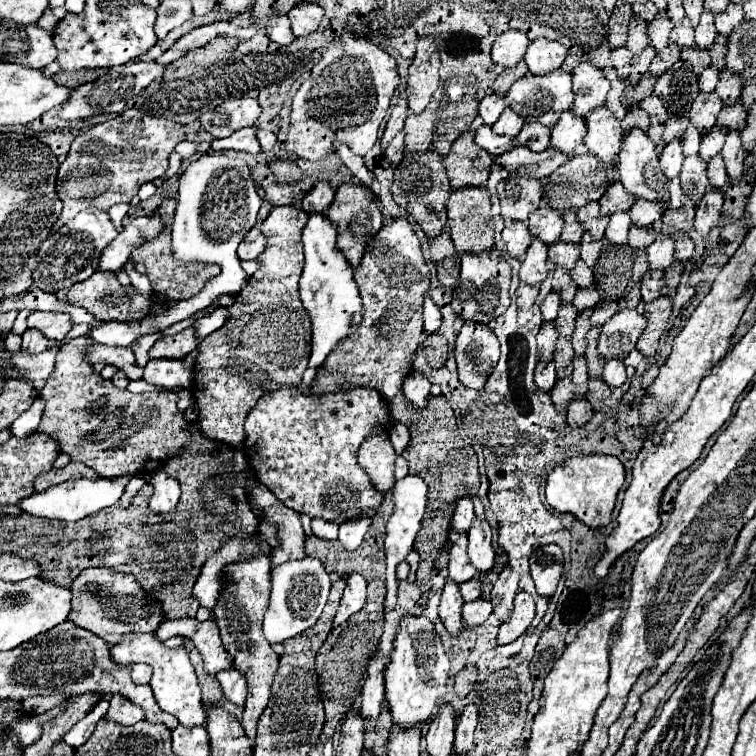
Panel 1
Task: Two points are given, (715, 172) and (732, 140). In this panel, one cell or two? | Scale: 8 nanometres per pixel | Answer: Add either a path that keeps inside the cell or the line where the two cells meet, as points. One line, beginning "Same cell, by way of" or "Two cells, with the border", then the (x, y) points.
Two cells, with the border (720, 153), (723, 157), (726, 175), (728, 176), (729, 180)

